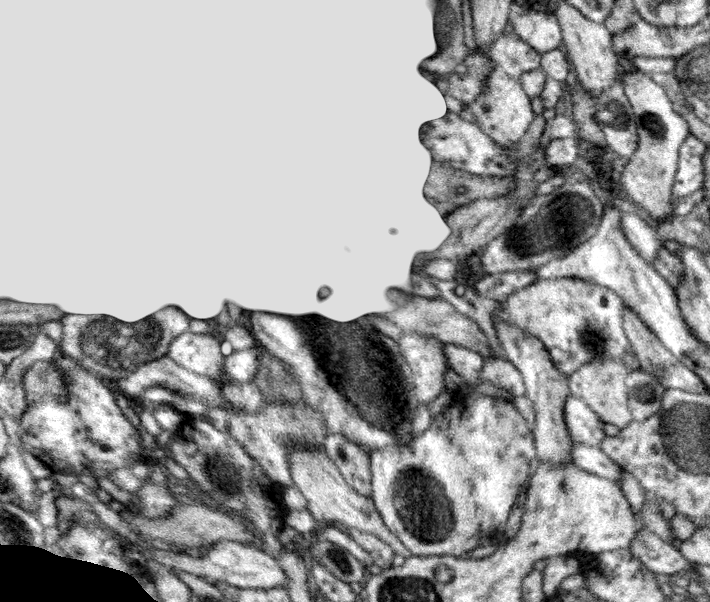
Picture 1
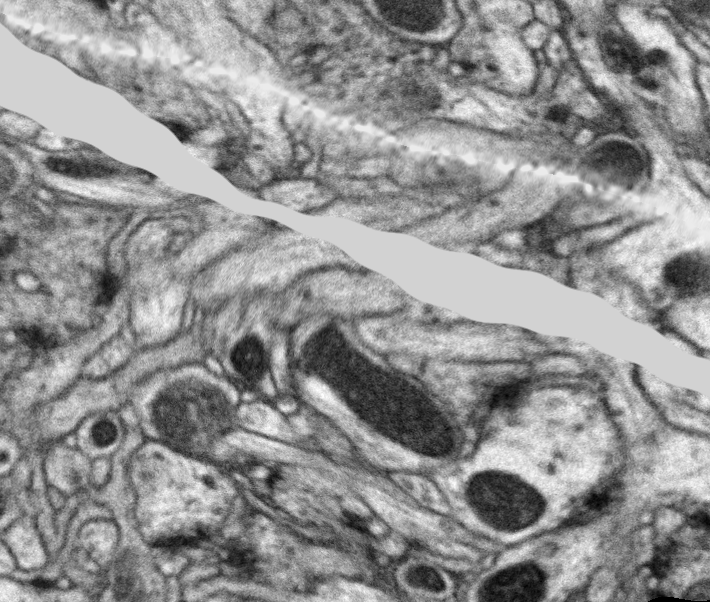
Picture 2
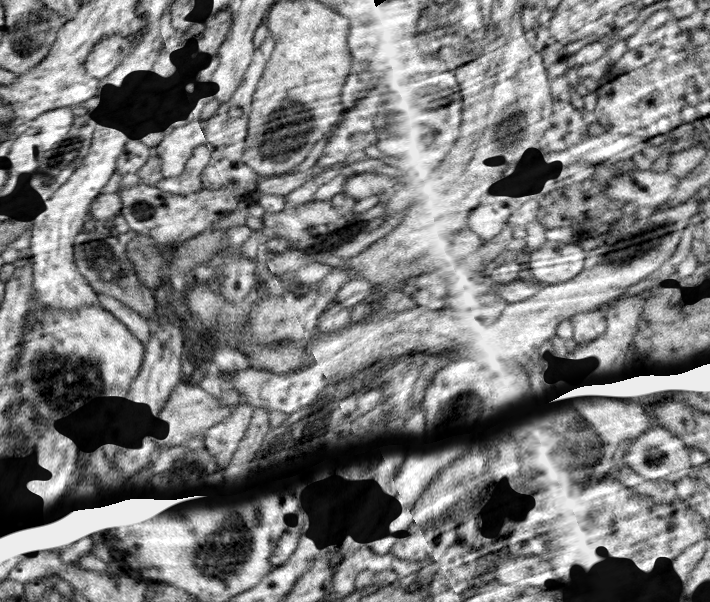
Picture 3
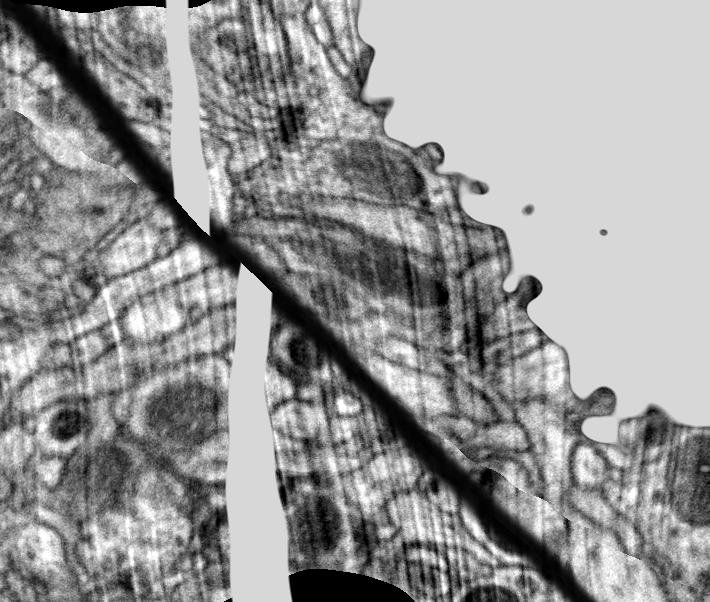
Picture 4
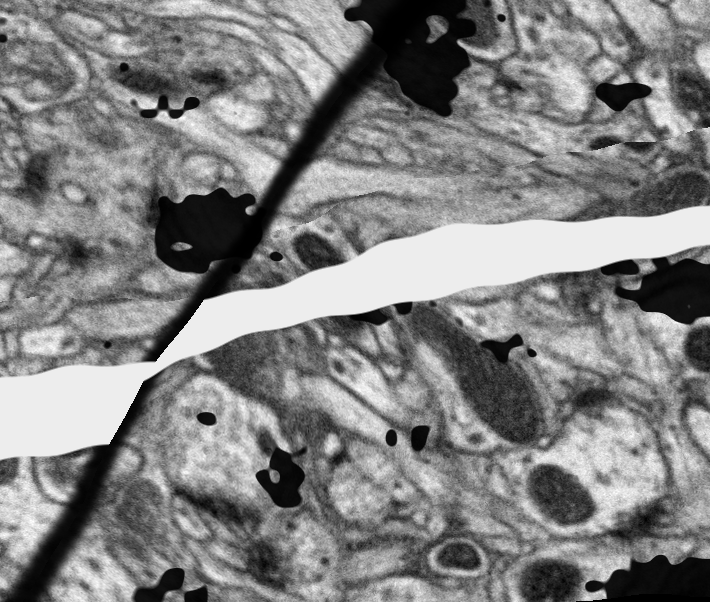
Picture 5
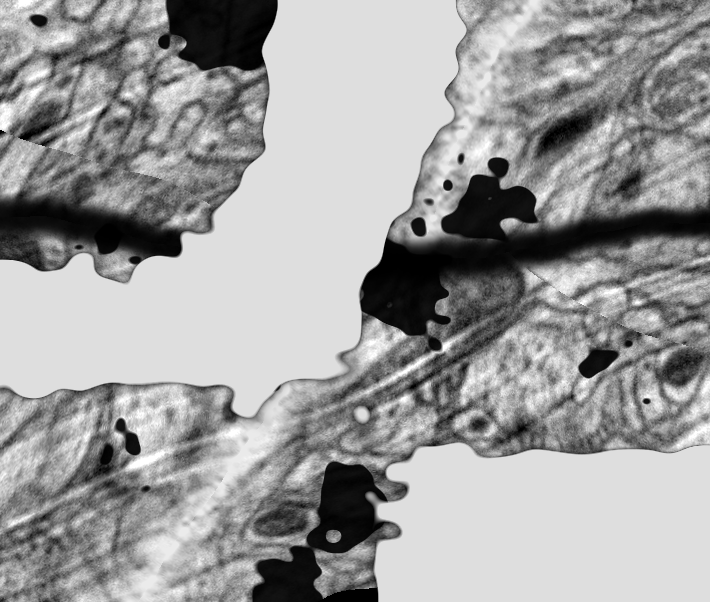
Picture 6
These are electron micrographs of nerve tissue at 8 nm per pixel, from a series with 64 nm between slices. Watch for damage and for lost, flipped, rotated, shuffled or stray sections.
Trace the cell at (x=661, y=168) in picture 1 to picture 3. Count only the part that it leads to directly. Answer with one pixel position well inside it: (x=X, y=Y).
(x=48, y=128)

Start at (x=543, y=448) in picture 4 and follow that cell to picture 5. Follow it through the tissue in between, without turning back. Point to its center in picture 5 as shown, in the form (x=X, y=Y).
(x=689, y=467)

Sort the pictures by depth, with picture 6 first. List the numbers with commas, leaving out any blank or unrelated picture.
6, 3, 5, 2, 1, 4

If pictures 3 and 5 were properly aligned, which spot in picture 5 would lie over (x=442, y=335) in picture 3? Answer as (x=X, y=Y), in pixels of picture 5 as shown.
(x=303, y=188)

